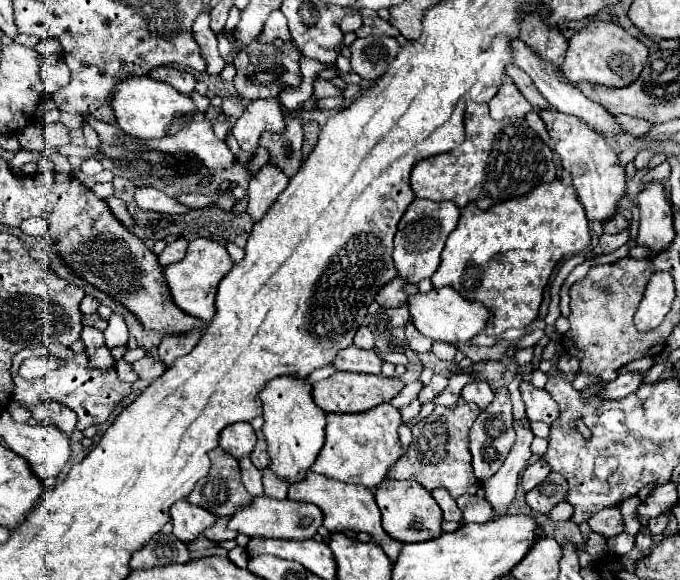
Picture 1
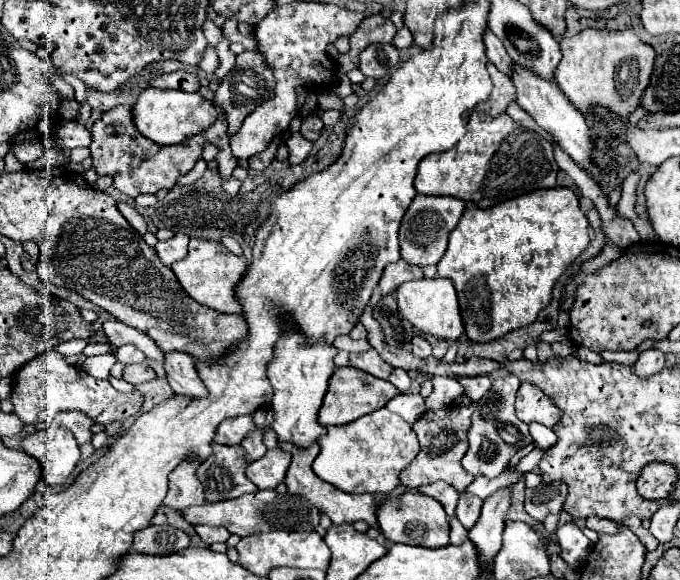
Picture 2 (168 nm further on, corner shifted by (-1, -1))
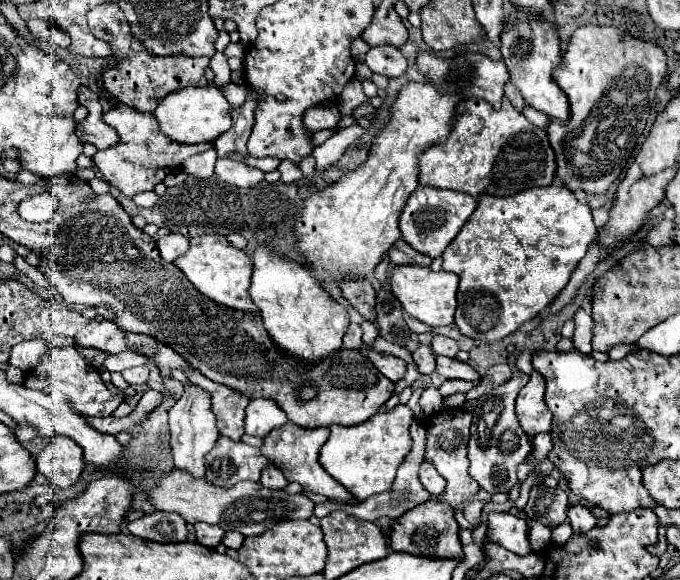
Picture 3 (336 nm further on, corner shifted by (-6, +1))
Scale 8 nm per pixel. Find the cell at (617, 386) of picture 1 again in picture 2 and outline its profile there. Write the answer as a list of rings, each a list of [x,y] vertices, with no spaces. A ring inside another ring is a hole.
[[[644,350],[634,364],[634,374],[638,378],[650,378],[664,368],[664,352],[660,350]]]

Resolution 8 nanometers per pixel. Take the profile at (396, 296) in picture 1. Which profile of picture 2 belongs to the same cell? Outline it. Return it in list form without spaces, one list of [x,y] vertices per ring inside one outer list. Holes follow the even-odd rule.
[[[394,262],[390,266],[386,266],[378,286],[380,286],[380,292],[382,296],[388,296],[392,292],[396,292],[396,288],[402,284],[402,282],[408,282],[408,280],[420,280],[422,278],[422,268],[420,266],[410,266],[406,262]]]

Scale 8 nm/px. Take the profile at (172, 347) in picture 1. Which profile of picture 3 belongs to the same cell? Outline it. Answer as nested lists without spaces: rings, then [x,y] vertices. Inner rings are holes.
[[[195,384],[185,386],[185,394],[169,410],[169,424],[171,424],[171,448],[173,448],[175,468],[183,468],[191,472],[195,478],[203,478],[205,454],[213,448],[215,440],[219,438],[215,414],[211,412],[211,400],[207,400],[207,392],[203,392],[203,388]]]

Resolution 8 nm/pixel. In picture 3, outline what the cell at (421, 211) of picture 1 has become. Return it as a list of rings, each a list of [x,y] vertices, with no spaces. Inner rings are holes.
[[[419,186],[407,200],[401,218],[399,218],[399,230],[403,234],[403,240],[411,244],[415,250],[439,258],[447,244],[457,236],[461,226],[469,220],[473,210],[477,208],[477,200],[465,192],[455,190],[441,190],[441,188],[429,188]]]

